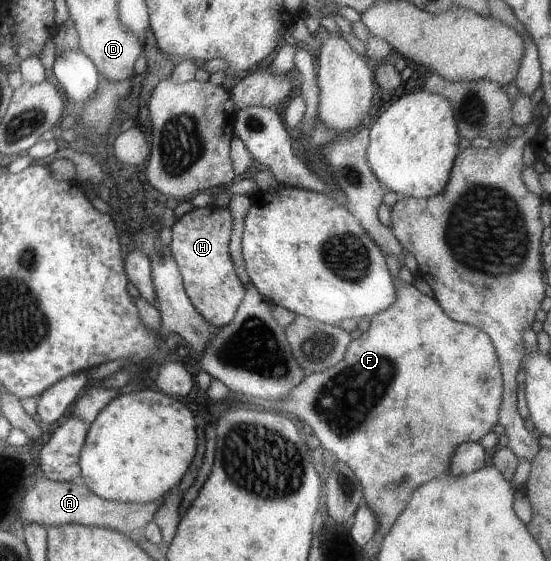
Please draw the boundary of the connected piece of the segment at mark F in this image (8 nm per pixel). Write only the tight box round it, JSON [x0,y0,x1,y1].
[234,278,503,543]

